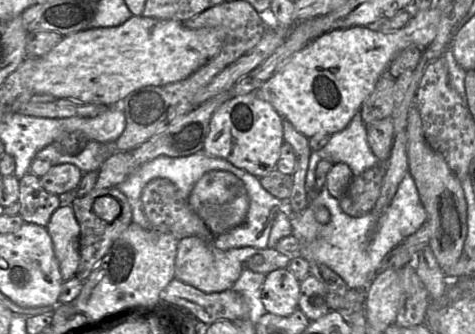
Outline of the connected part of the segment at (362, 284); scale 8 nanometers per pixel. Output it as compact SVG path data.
M407 171L399 183L396 193L388 208L381 215L367 213L358 217L349 216L343 212L339 200L332 197L326 187L317 191L321 198L321 203L329 210L331 219L326 224L319 223L314 216L314 211L309 205L301 213L294 213L288 201L283 202L283 211L290 219L292 226L292 235L301 242L300 248L302 258L309 261L315 261L328 266L336 272L350 289L366 290L366 297L369 284L379 272L379 266L384 256L397 245L401 244L405 238L413 234L426 220L427 213L420 201L418 190L414 179Z

